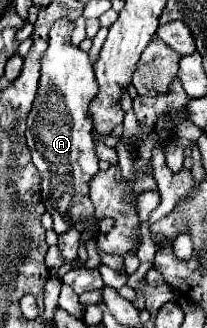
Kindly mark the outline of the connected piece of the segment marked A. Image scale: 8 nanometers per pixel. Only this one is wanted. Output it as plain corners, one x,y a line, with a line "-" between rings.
61,18
49,32
49,48
45,50
41,58
41,78
39,78
39,90
33,102
33,110
27,116
27,146
33,154
33,164
37,166
41,174
41,196
47,206
47,212
55,220
55,232
63,234
69,226
77,224
79,220
91,220
93,218
93,204
89,200
89,180
99,172
99,158
95,156
95,144
91,136
91,118
87,116
87,106
93,100
97,92
97,82
93,74
93,64
89,62
89,54
79,50
71,44
71,32
75,28
75,22

